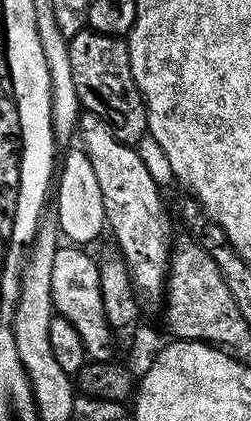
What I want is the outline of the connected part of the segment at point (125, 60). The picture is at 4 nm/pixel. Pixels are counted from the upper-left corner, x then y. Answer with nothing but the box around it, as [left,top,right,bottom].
[67,29,148,145]

